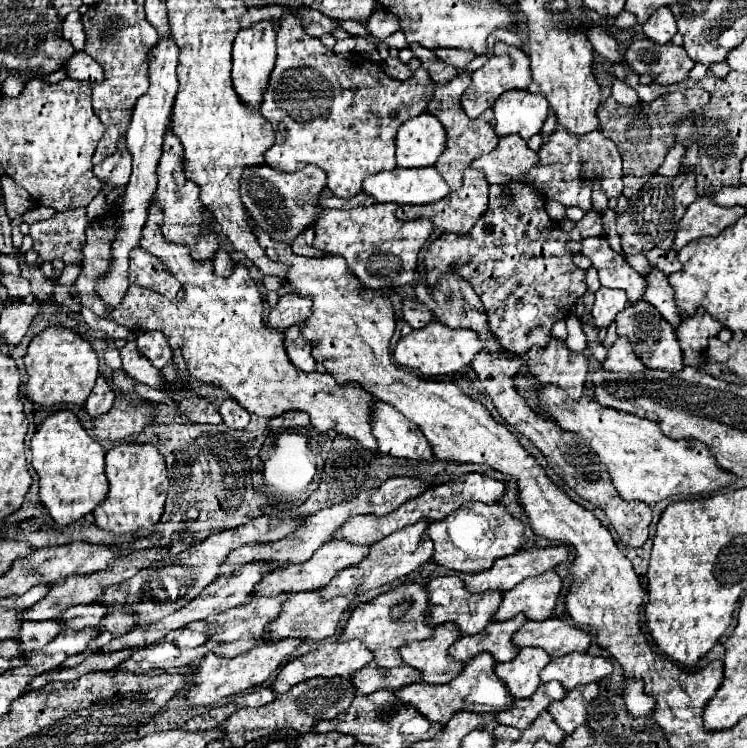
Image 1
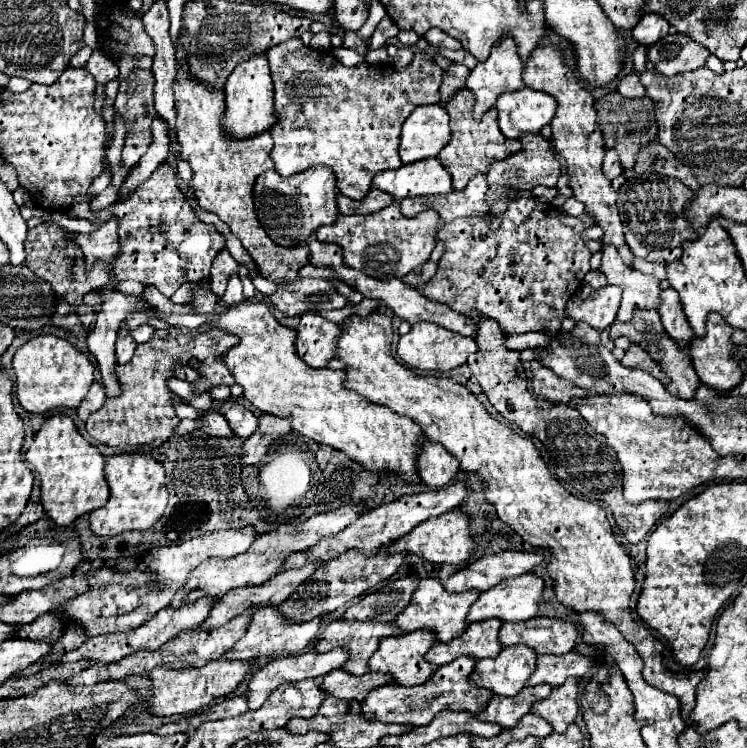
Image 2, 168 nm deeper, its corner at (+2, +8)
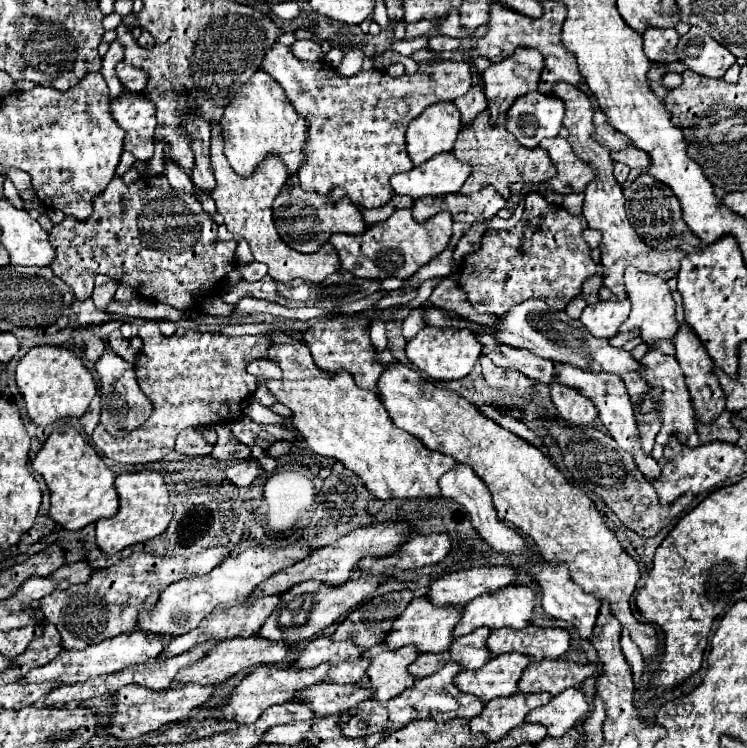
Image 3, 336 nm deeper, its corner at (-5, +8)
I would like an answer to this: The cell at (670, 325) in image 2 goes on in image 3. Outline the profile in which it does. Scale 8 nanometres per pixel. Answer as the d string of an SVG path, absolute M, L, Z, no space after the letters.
M686 322L678 326L678 332L674 334L672 344L676 348L676 360L680 362L680 368L686 376L692 406L696 410L696 420L700 420L704 424L714 422L716 416L720 416L720 412L726 408L726 402L724 402L724 392L720 390L720 384L712 374L712 366L714 366L712 358L708 356L708 352L704 352L704 346L700 344L700 338L696 336L696 332L692 332L690 324L686 324Z

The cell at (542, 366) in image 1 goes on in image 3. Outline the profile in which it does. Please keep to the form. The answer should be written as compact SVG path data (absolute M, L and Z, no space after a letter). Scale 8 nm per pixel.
M550 384L550 396L562 420L570 424L590 424L598 418L596 406L590 398L586 398L576 388L568 388L562 384Z

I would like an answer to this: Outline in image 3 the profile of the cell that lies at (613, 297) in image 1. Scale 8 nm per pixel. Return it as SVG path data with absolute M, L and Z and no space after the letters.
M604 300L584 308L580 322L596 336L596 338L612 338L618 334L620 324L628 318L630 300Z

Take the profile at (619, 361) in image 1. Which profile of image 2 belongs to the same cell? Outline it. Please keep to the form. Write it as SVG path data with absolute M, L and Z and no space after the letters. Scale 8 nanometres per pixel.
M631 344L631 348L625 352L621 364L629 366L629 368L641 368L641 370L647 370L647 372L651 372L655 378L659 378L665 386L669 384L669 378L663 374L663 370L661 370L661 366L657 364L657 360L653 360L651 354L649 354L645 348L637 346L637 344Z

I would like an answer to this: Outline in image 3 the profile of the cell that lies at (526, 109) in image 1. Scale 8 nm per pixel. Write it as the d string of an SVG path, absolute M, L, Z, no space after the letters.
M542 92L520 96L508 110L506 128L526 148L536 148L544 138L558 136L564 118L564 104Z

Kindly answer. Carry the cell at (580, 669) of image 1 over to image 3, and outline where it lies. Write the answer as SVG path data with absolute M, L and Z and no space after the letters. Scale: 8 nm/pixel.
M532 660L524 670L518 690L520 692L550 692L560 694L566 688L578 688L588 676L596 672L596 664L578 664L572 660Z

